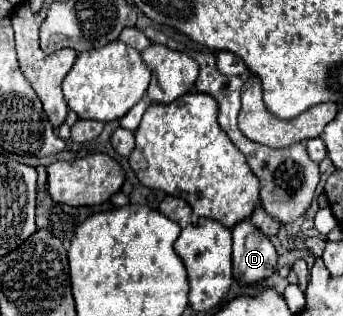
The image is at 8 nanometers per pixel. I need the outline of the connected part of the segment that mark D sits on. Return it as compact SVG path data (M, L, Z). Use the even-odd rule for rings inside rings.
M248 220L238 222L232 228L234 252L232 270L234 278L252 286L270 278L276 270L276 248L274 244Z

